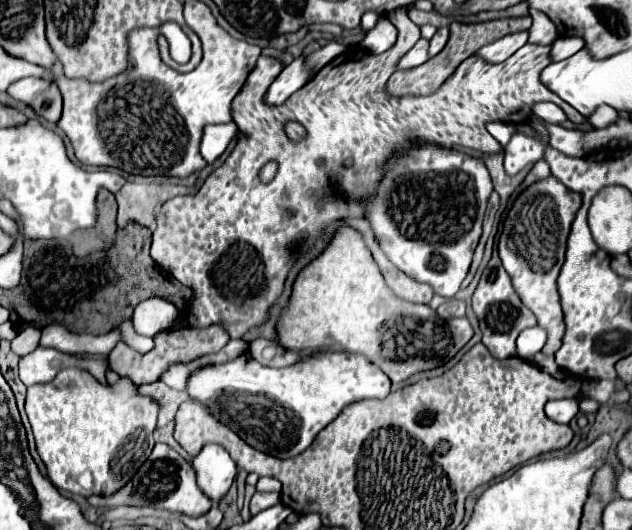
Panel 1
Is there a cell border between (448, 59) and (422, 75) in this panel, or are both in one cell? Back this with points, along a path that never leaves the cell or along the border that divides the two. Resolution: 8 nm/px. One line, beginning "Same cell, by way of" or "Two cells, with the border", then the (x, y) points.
Same cell, by way of (433, 64)

